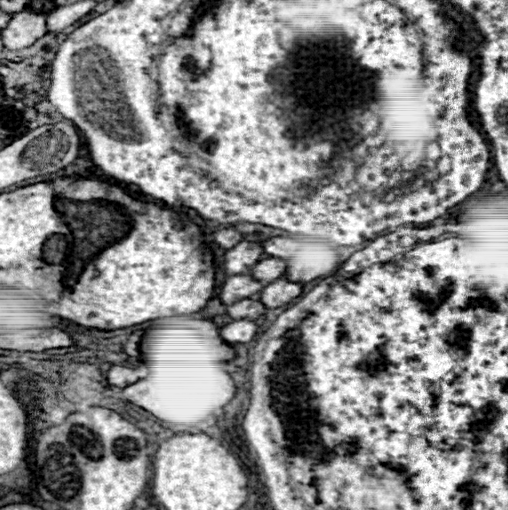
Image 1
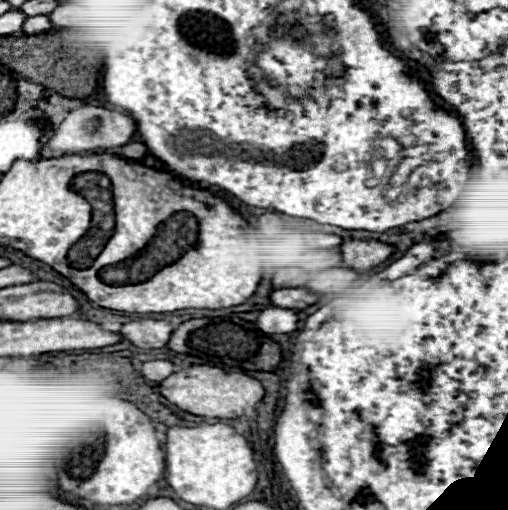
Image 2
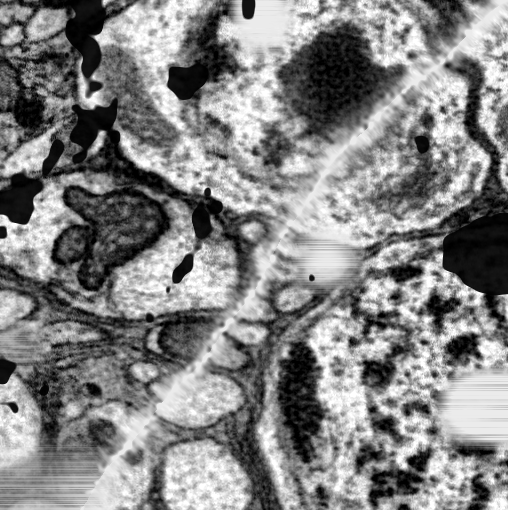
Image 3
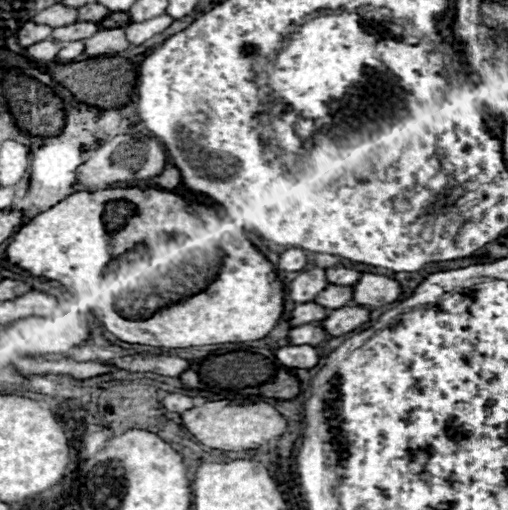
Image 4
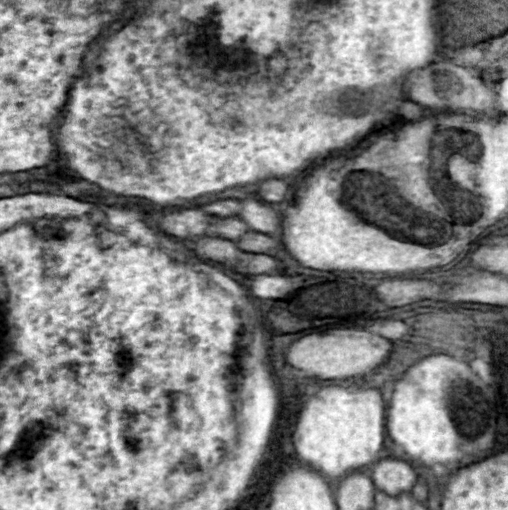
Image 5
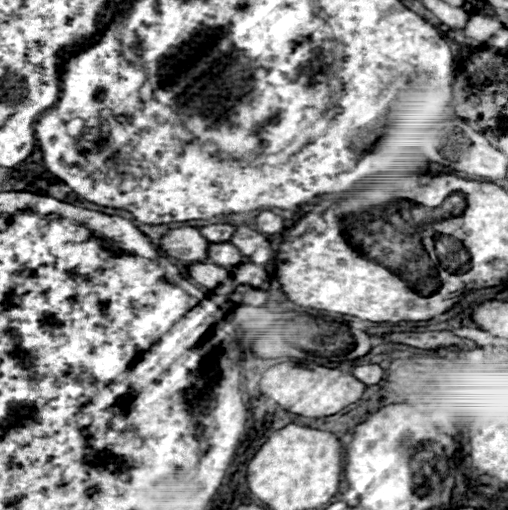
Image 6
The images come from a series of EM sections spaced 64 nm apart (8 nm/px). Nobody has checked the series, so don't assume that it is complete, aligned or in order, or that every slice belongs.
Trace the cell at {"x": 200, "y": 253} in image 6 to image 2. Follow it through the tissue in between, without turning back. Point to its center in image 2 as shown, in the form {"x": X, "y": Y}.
{"x": 358, "y": 256}

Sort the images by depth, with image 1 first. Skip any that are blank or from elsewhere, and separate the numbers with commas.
1, 3, 6, 4, 5, 2

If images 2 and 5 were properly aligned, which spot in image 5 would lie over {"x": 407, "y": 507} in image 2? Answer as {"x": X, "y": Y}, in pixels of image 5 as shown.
{"x": 145, "y": 477}

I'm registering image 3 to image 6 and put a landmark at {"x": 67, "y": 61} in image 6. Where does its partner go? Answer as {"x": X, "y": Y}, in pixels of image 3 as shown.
{"x": 461, "y": 89}

